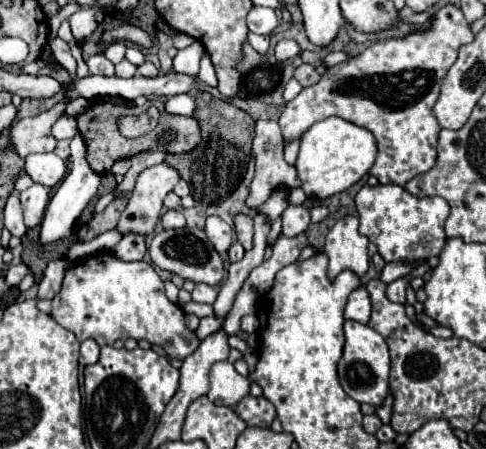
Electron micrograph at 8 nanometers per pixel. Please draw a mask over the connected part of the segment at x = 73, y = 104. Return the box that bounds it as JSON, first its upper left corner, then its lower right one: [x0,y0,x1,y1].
[67,98,89,116]

